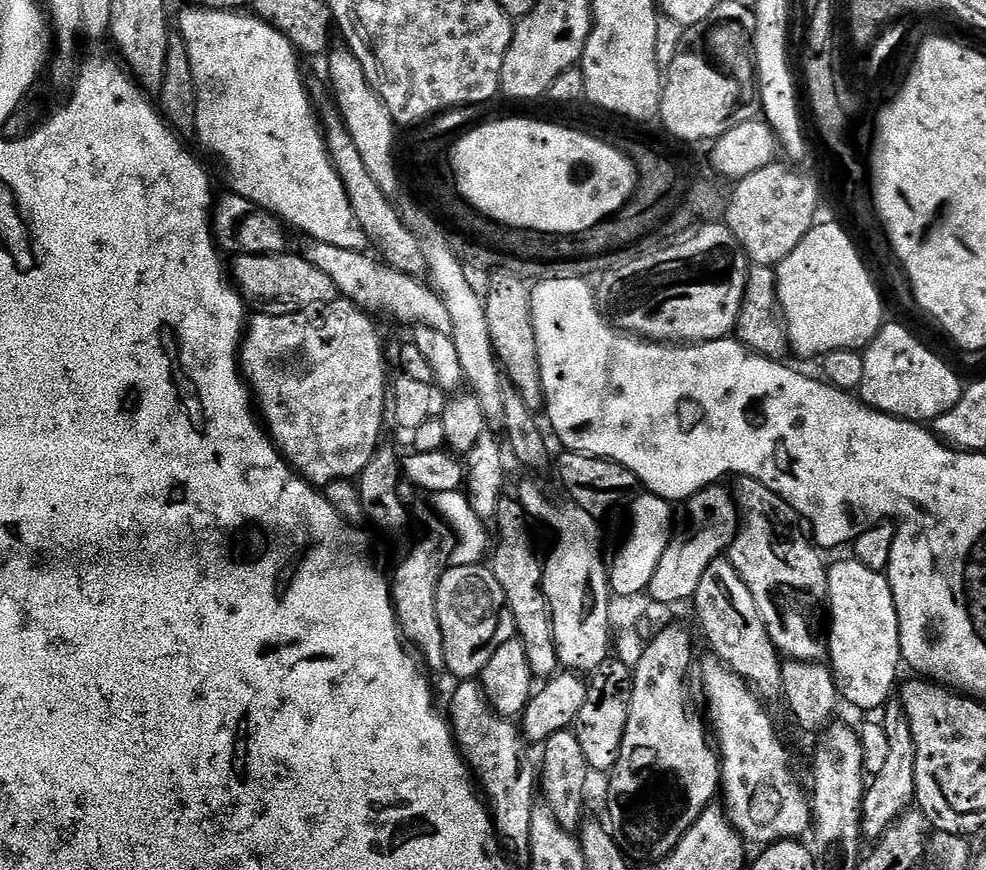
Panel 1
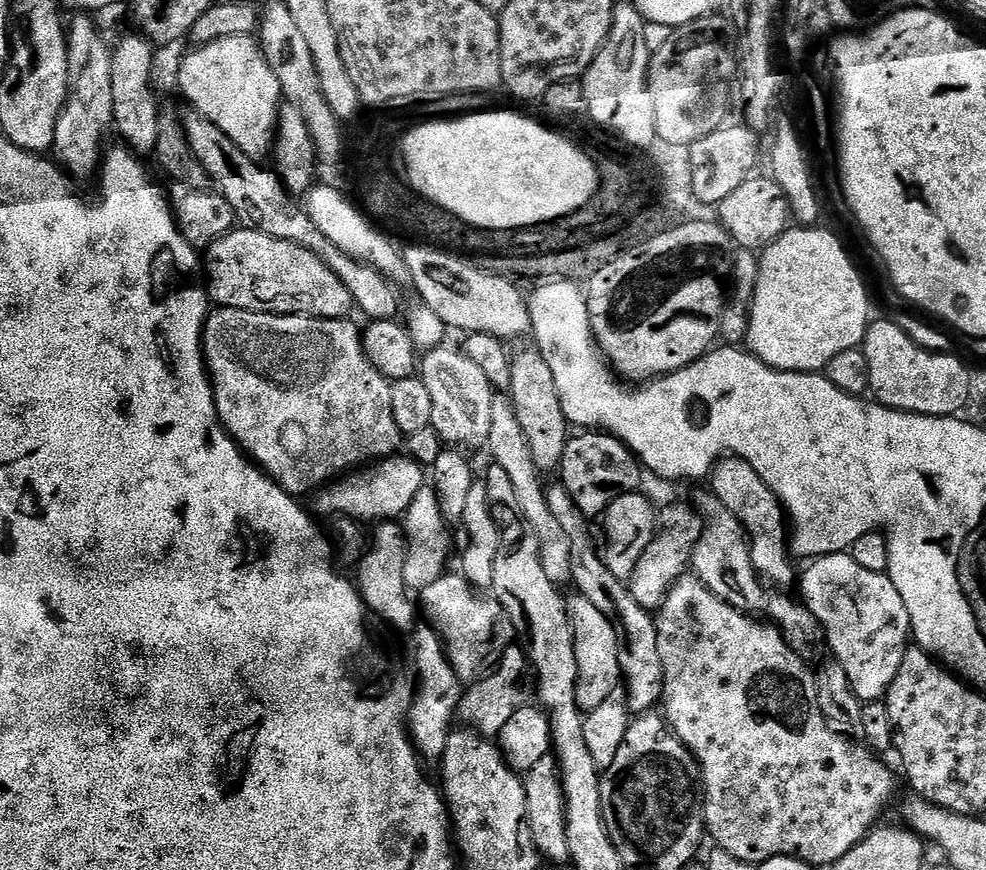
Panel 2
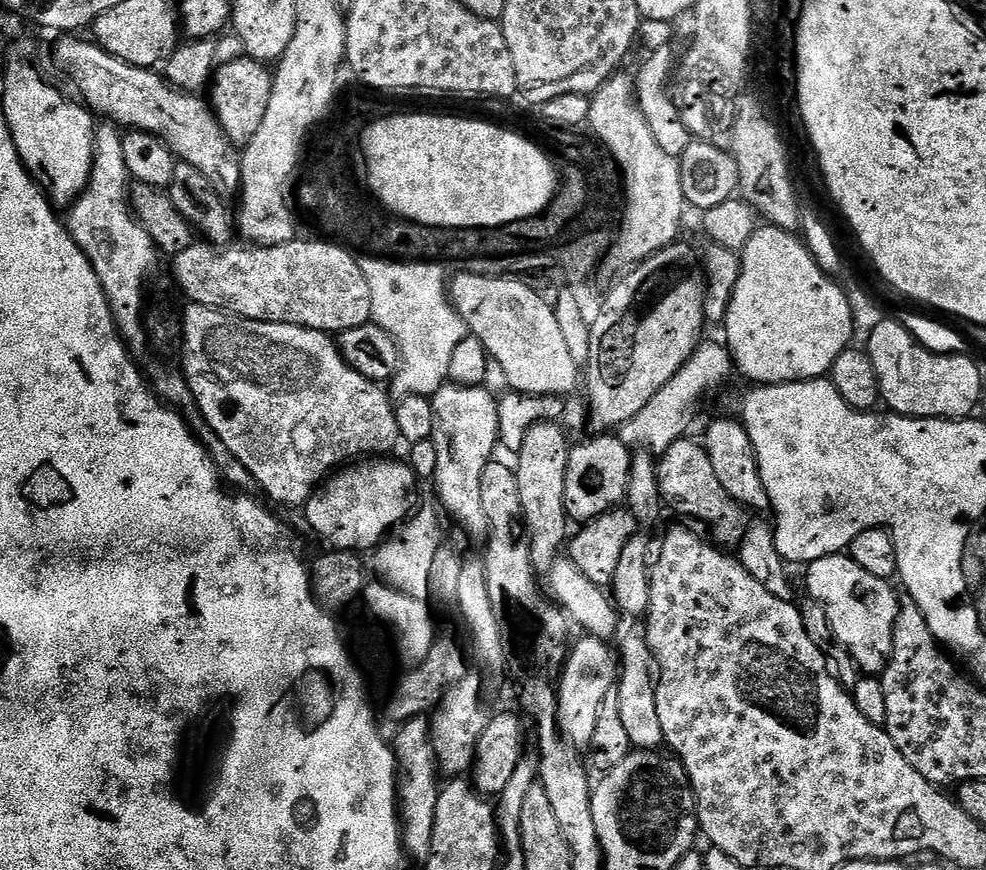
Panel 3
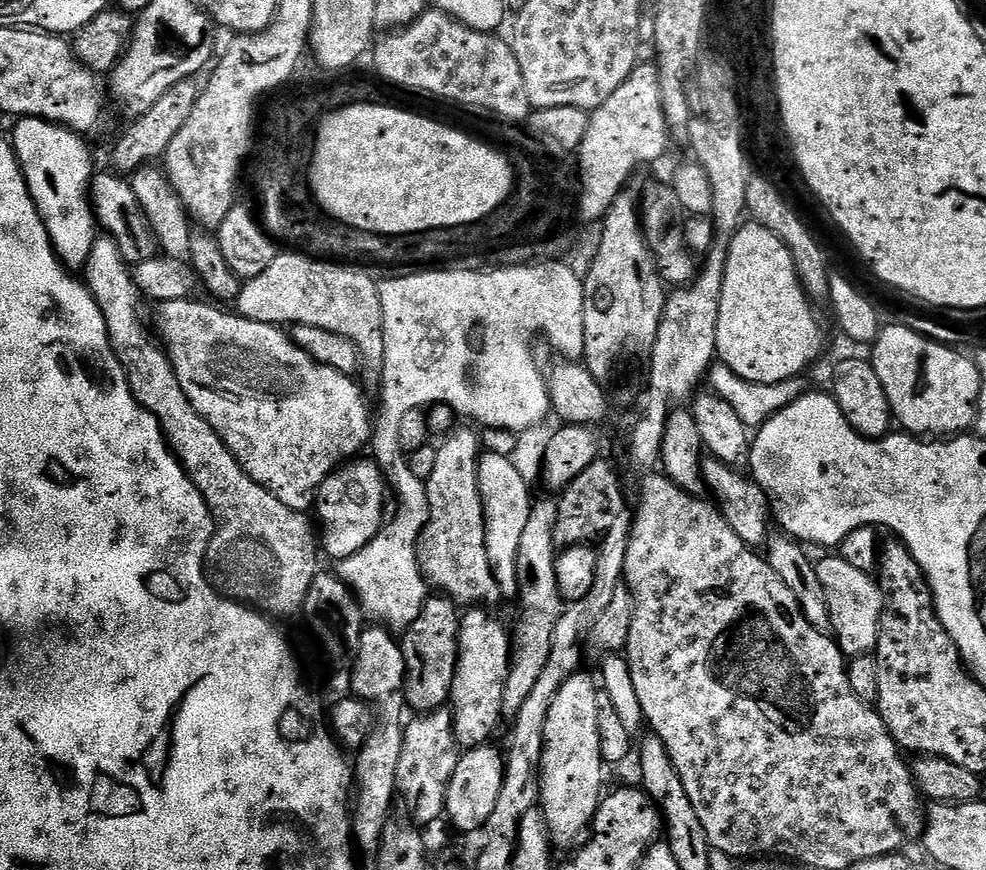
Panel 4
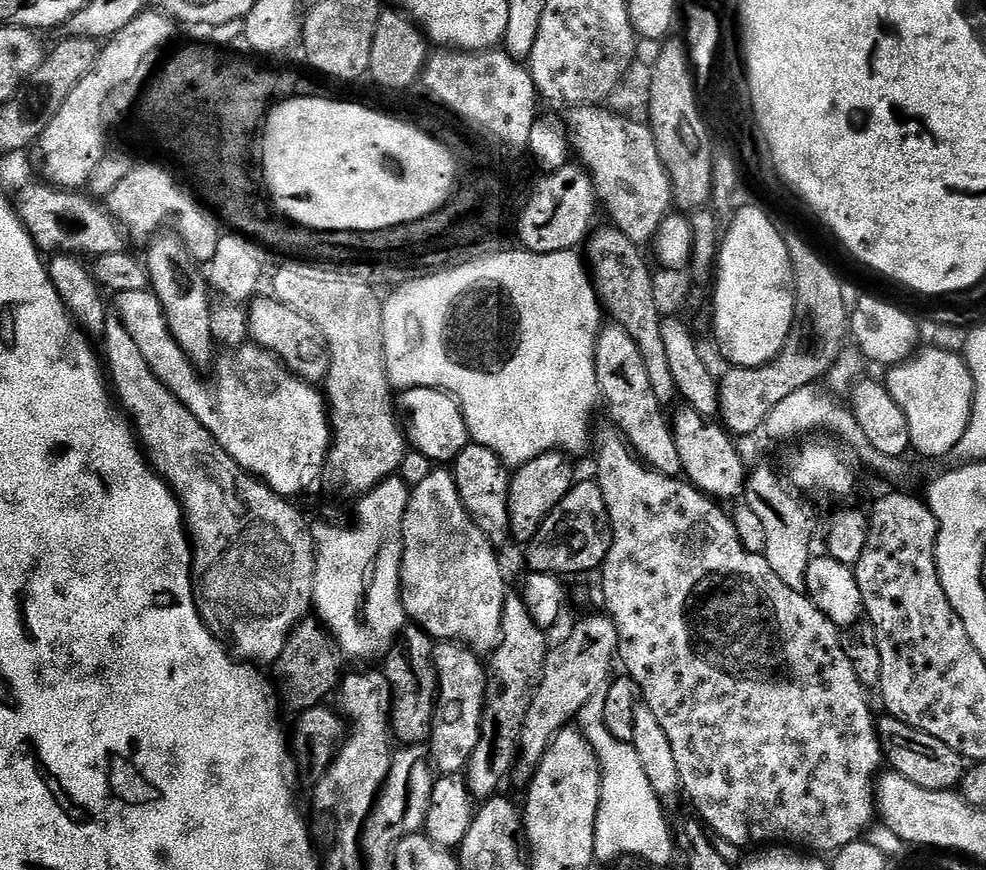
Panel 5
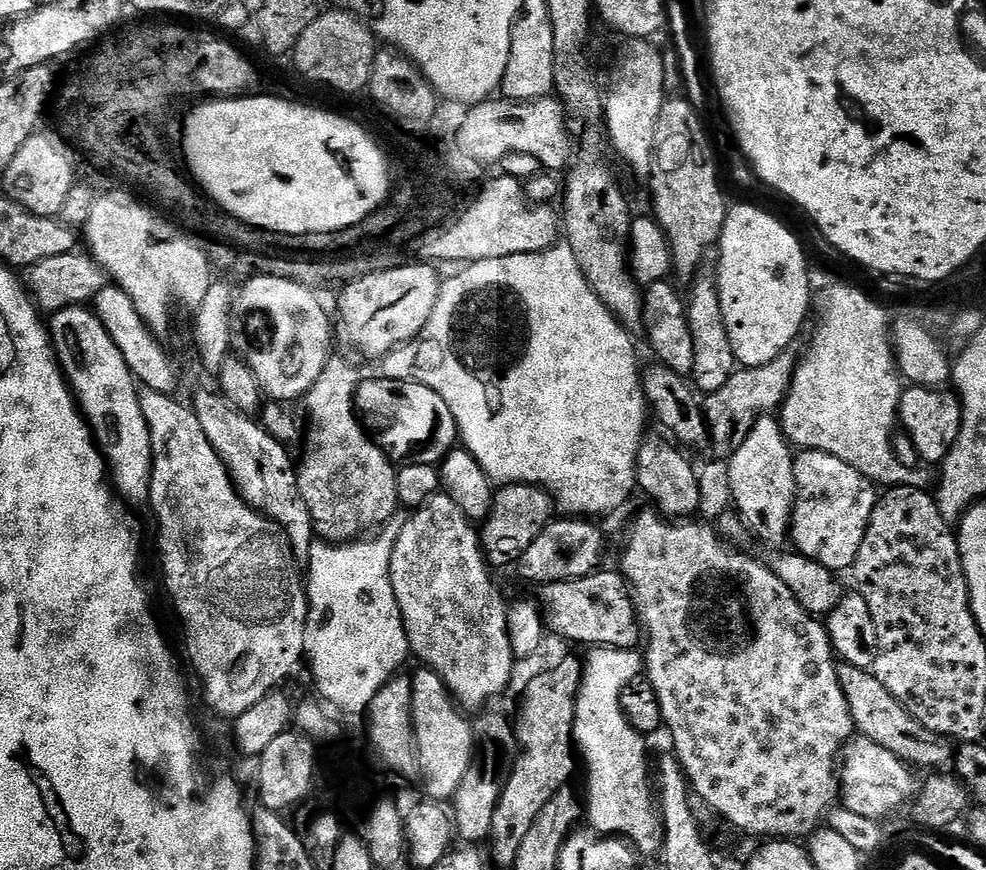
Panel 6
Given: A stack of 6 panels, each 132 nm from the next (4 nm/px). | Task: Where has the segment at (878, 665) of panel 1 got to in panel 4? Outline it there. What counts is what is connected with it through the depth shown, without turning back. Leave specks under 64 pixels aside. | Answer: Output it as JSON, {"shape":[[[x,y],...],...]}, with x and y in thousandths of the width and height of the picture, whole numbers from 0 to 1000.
{"shape":[[[851,637],[837,639],[840,640],[828,648],[828,659],[830,660],[830,669],[834,669],[838,697],[842,701],[843,725],[846,728],[846,734],[852,746],[856,748],[857,755],[881,753],[887,746],[892,732],[892,713],[897,708],[899,698],[898,682],[892,679],[891,670],[881,659],[862,651],[862,646],[858,646]]]}

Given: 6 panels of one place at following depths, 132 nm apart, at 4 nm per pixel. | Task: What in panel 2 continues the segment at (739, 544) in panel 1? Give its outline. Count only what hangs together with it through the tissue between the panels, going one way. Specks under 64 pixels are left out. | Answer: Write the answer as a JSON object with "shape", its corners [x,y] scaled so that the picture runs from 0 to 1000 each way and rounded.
{"shape":[[[741,522],[726,530],[720,544],[721,552],[720,564],[753,600],[755,613],[759,615],[761,641],[768,659],[776,668],[806,672],[809,667],[809,653],[807,657],[806,651],[803,649],[804,640],[801,638],[801,602],[797,597],[795,580],[781,563],[781,559],[777,559],[777,554],[769,549],[761,531]]]}

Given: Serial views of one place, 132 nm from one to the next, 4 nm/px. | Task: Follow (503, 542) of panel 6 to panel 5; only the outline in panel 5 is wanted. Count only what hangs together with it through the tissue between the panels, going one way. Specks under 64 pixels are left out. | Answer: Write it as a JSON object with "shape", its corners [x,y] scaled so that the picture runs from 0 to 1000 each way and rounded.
{"shape":[[[571,518],[552,520],[546,526],[526,534],[517,547],[517,568],[515,569],[515,590],[519,605],[518,620],[524,621],[527,628],[534,626],[535,622],[546,614],[550,600],[566,582],[568,574],[580,561],[580,533]]]}

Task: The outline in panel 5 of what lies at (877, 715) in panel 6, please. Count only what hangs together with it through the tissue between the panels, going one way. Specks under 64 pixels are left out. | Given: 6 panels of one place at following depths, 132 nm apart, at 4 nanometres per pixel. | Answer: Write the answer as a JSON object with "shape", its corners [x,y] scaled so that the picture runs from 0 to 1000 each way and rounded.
{"shape":[[[900,821],[891,824],[888,843],[892,849],[892,860],[897,864],[898,875],[903,879],[904,886],[915,890],[915,894],[923,894],[927,903],[935,903],[935,908],[951,908],[952,910],[963,910],[973,907],[974,900],[978,898],[980,875],[972,867],[972,862],[963,862],[959,853],[947,848],[947,844],[939,844],[919,830],[915,830],[910,823]]]}

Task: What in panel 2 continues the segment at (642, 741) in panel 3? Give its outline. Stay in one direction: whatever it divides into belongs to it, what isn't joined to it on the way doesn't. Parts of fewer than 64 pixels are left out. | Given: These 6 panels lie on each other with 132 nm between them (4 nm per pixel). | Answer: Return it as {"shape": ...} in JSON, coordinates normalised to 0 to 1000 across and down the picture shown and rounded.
{"shape":[[[561,554],[555,557],[556,580],[562,595],[574,609],[574,618],[578,623],[579,670],[585,671],[587,682],[611,706],[615,706],[623,720],[623,729],[627,738],[627,761],[631,790],[637,798],[637,817],[641,821],[652,821],[662,811],[670,808],[673,798],[673,771],[671,770],[671,752],[667,752],[667,729],[662,705],[655,702],[647,692],[643,692],[638,672],[632,667],[623,664],[615,651],[610,631],[606,629],[606,616],[600,613],[597,594],[578,572],[572,557]]]}

